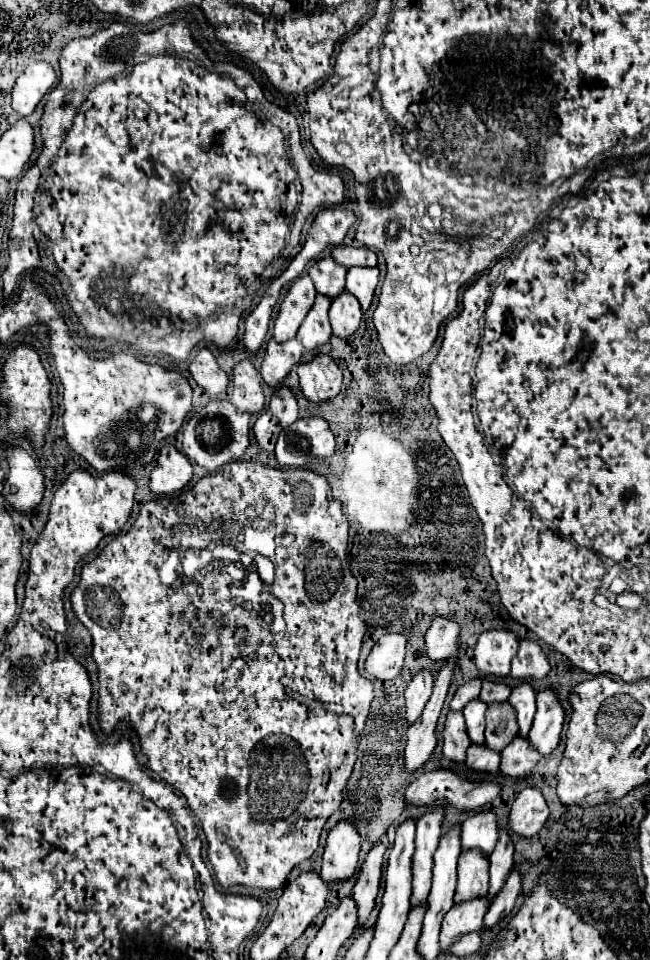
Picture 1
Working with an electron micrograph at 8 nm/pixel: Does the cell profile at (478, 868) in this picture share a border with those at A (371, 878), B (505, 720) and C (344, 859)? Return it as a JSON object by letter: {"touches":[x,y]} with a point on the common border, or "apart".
{"A":"apart","B":"apart","C":"apart"}

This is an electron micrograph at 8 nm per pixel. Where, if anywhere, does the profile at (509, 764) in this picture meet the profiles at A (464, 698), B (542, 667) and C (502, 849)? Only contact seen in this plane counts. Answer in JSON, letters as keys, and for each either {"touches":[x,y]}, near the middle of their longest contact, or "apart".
{"A":"apart","B":"apart","C":"apart"}

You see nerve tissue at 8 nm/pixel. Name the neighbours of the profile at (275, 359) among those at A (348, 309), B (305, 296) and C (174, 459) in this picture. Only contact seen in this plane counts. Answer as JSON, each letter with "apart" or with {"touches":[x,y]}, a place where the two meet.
{"A":"apart","B":{"touches":[281,343]},"C":"apart"}

